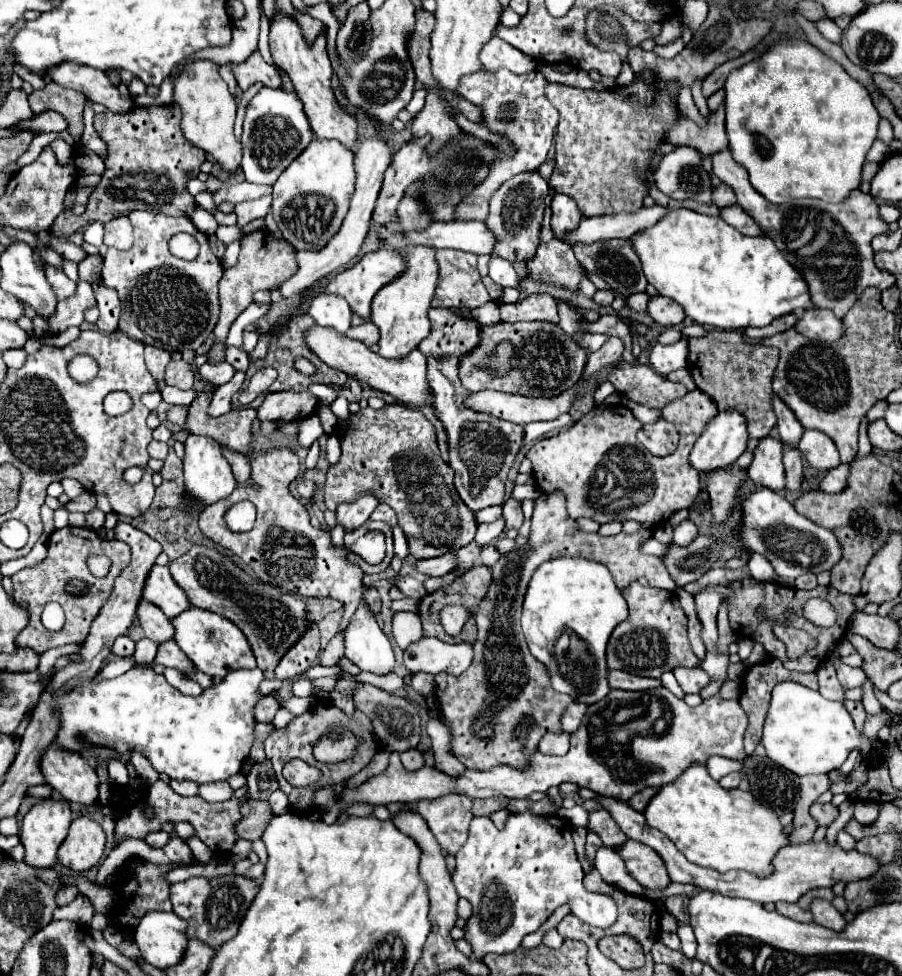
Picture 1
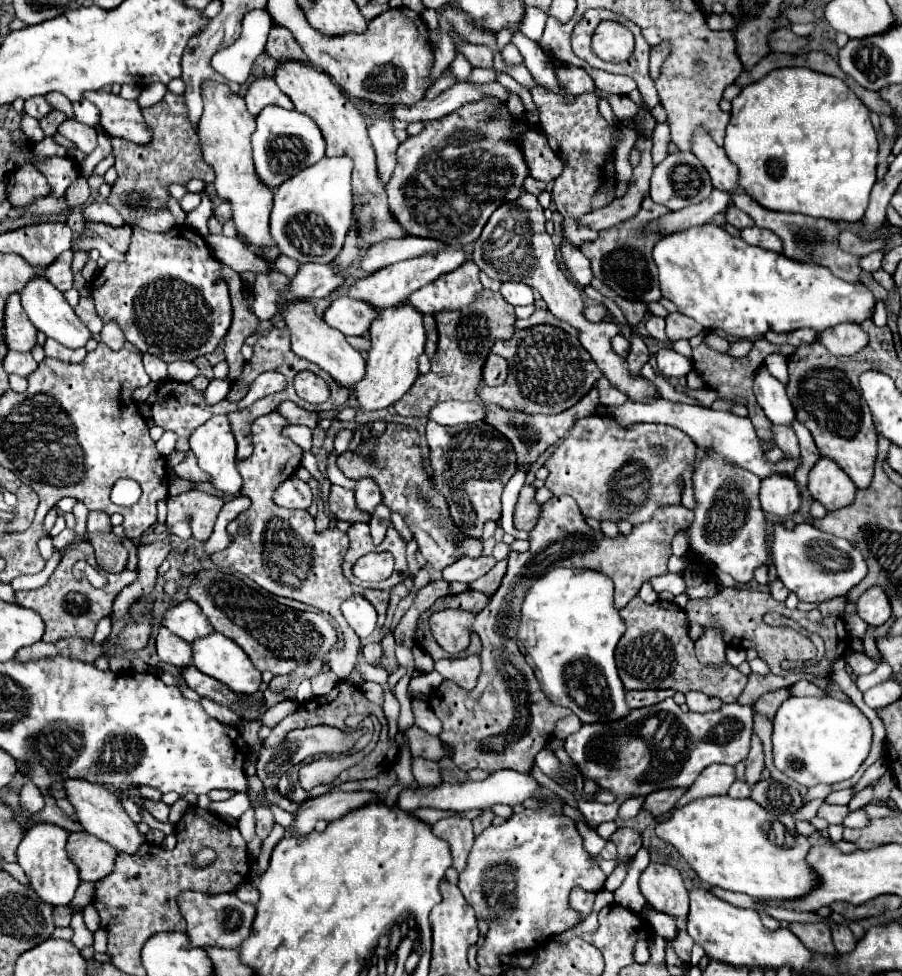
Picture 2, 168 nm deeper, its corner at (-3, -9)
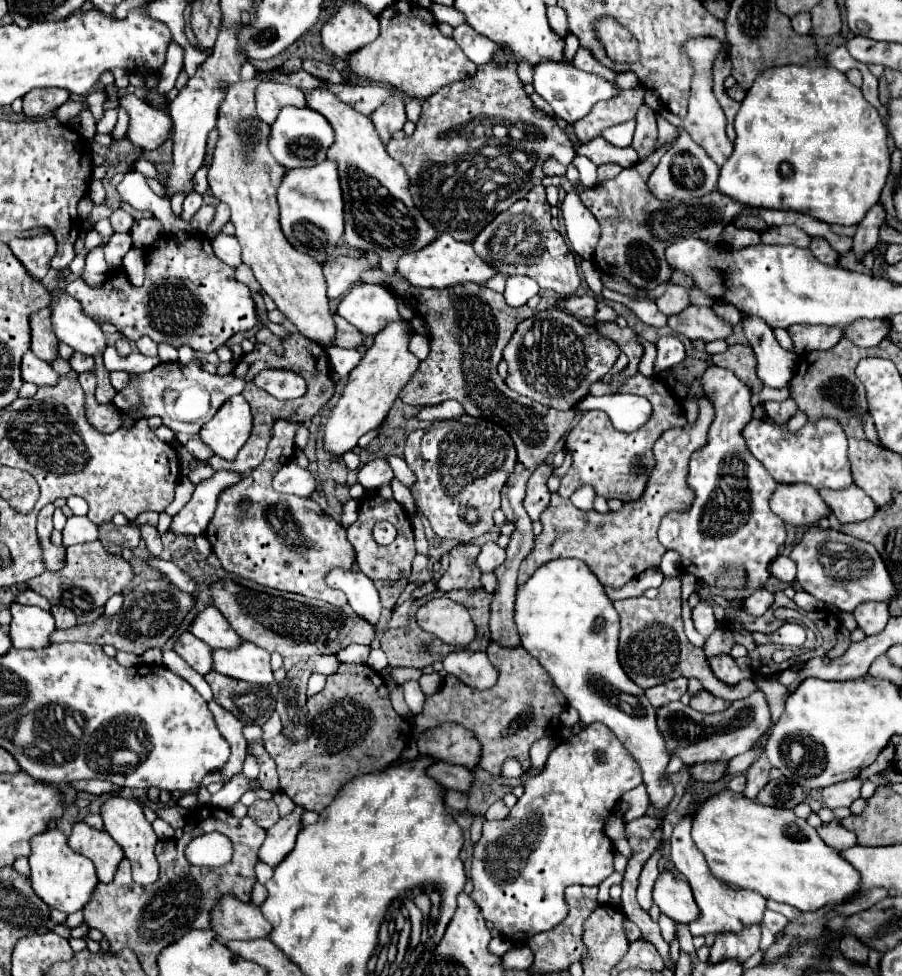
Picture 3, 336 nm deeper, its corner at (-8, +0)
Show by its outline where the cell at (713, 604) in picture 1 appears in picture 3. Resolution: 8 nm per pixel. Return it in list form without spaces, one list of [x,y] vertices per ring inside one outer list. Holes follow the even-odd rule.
[[[719,656],[719,658],[709,658],[709,666],[715,674],[715,678],[719,678],[723,684],[727,686],[735,686],[745,678],[751,678],[749,672],[741,672],[739,666],[735,664],[735,660],[731,656]]]

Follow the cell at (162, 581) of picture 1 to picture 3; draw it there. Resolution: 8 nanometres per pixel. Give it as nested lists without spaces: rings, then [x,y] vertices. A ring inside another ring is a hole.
[[[215,606],[205,608],[195,618],[195,622],[191,624],[189,630],[199,640],[203,640],[207,646],[211,646],[213,650],[233,650],[243,642]]]

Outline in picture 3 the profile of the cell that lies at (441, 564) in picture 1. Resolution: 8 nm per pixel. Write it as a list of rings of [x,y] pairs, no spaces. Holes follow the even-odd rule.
[[[487,542],[477,558],[477,566],[481,568],[481,572],[493,572],[503,562],[505,562],[505,550],[499,548],[495,542]]]

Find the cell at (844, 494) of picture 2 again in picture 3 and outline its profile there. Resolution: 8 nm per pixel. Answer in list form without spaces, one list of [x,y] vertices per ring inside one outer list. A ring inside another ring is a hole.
[[[855,484],[847,490],[821,490],[819,494],[841,524],[863,522],[877,512],[875,502],[871,502],[871,498],[867,498],[867,494],[863,494],[863,490],[859,490]]]

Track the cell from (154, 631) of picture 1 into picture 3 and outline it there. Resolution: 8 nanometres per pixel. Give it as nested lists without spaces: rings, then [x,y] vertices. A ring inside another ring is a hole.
[[[191,632],[181,634],[181,638],[175,642],[175,652],[201,676],[209,674],[213,670],[213,658],[211,648],[203,644],[199,638],[195,638]]]

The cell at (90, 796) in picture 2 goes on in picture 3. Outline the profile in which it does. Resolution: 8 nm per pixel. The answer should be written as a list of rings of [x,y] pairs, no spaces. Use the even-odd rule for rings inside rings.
[[[111,796],[101,808],[101,818],[105,822],[105,830],[123,848],[125,858],[131,862],[133,880],[143,886],[155,882],[155,878],[159,876],[159,862],[153,852],[155,844],[157,844],[157,834],[153,832],[151,824],[147,822],[145,814],[141,812],[141,806],[135,800],[127,800],[123,796]]]

